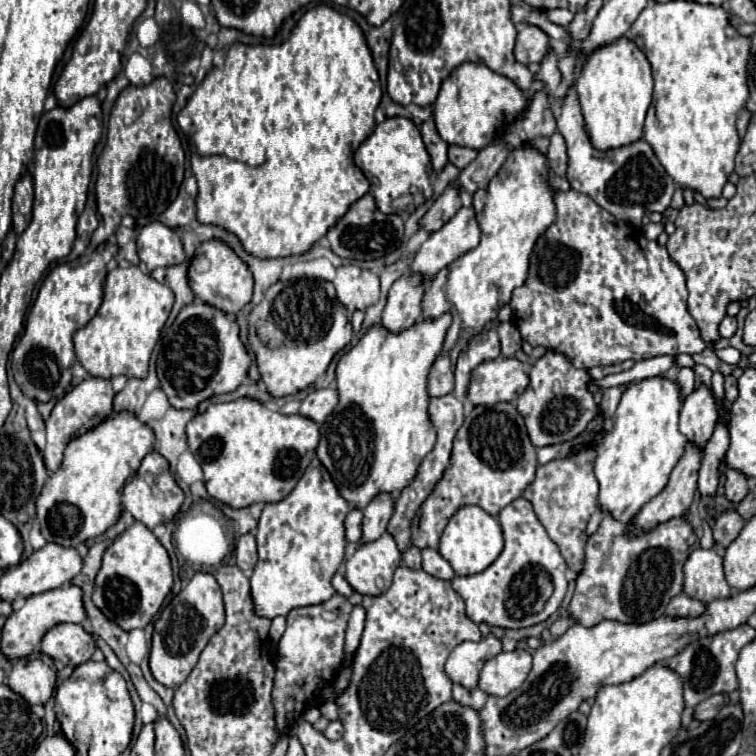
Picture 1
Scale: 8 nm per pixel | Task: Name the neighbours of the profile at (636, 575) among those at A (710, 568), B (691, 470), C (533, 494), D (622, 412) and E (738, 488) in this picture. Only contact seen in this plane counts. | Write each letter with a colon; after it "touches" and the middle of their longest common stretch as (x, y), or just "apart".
A: touches (683, 570)
B: touches (656, 525)
C: touches (584, 557)
D: touches (616, 519)
E: apart

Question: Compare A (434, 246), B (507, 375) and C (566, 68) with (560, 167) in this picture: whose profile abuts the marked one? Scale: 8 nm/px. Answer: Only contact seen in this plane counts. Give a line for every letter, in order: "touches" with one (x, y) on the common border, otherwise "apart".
A: apart
B: apart
C: touches (566, 150)

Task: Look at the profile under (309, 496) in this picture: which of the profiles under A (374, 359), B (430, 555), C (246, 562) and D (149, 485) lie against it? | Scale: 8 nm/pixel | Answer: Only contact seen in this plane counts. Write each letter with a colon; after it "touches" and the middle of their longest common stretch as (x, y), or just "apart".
A: touches (333, 481)
B: apart
C: touches (257, 558)
D: apart

